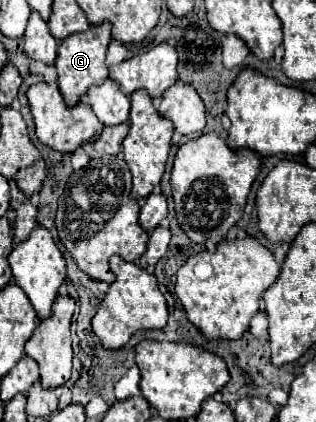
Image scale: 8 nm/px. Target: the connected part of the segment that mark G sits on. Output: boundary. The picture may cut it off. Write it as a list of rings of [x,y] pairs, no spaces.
[[[105,22],[101,26],[89,26],[87,32],[69,36],[67,40],[63,40],[63,44],[59,44],[59,56],[55,68],[59,74],[59,90],[63,94],[67,108],[73,108],[91,86],[99,86],[107,80],[109,72],[105,64],[105,54],[109,42],[111,42],[111,24]]]

